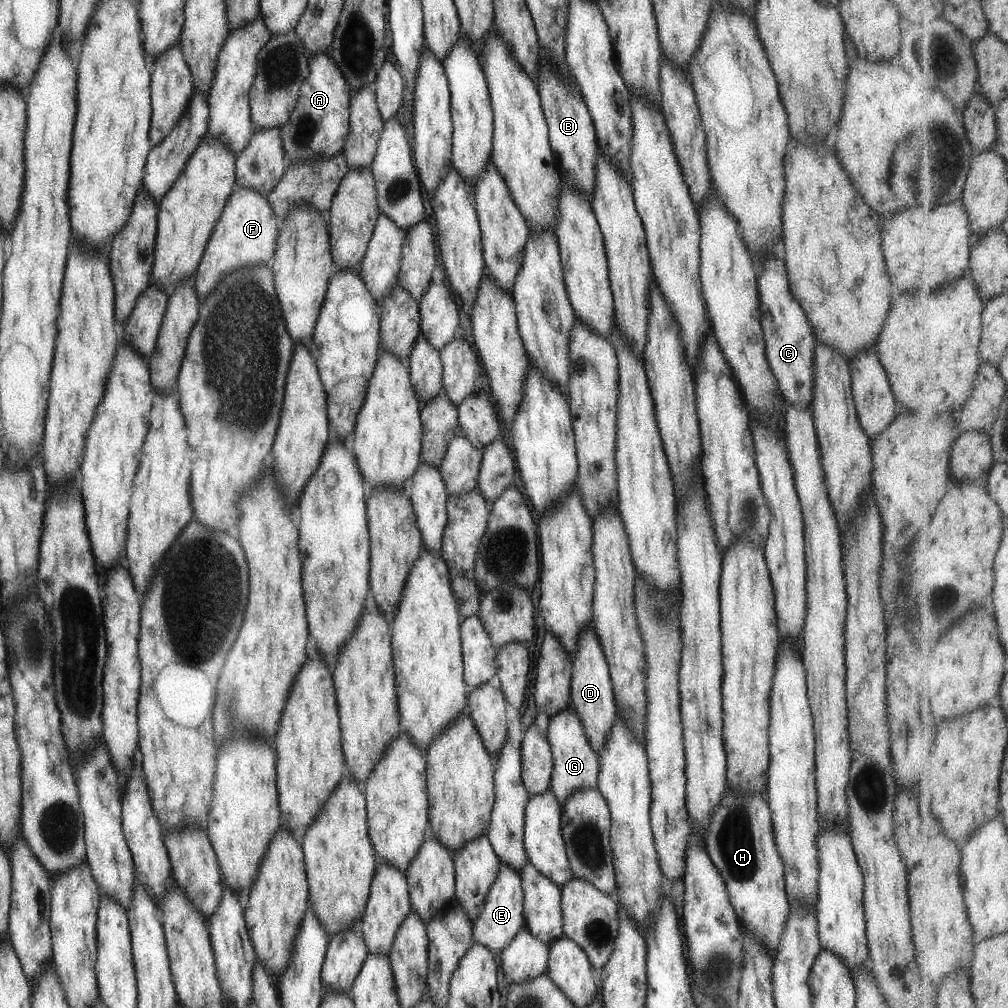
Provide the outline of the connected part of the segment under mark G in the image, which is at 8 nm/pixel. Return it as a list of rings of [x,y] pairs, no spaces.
[[[571,705],[548,719],[546,737],[549,748],[551,748],[551,756],[554,759],[554,768],[551,768],[549,787],[551,794],[555,796],[555,800],[562,805],[567,802],[567,798],[575,790],[596,789],[599,772],[598,755],[591,750],[591,746],[587,742],[587,736],[583,732],[581,720],[579,720],[579,716],[575,716]]]

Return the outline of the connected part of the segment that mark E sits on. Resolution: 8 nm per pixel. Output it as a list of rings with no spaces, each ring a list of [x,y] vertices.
[[[499,863],[499,872],[481,904],[479,916],[473,920],[472,935],[473,943],[485,946],[485,948],[497,949],[499,953],[511,938],[519,932],[519,928],[524,926],[522,910],[522,888],[520,885],[520,872],[515,872],[513,868],[507,868],[507,864]]]

